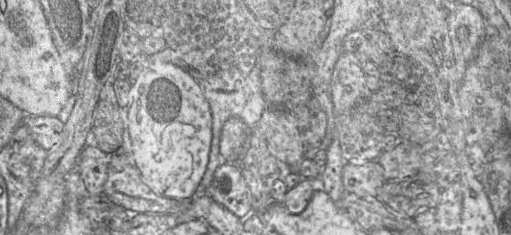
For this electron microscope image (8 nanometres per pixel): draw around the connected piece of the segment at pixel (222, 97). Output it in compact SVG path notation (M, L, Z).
M166 47L162 51L149 56L149 65L152 62L172 63L187 71L198 82L206 100L210 105L212 114L212 139L207 168L201 180L202 186L204 190L206 190L206 188L211 184L215 170L221 164L220 137L225 122L231 117L238 117L249 128L254 128L259 122L264 110L269 107L262 93L260 68L258 65L256 65L251 70L244 82L244 85L240 89L232 92L224 92L212 89L210 85L202 78L202 76L195 69L187 65L179 56L179 54L169 47Z

